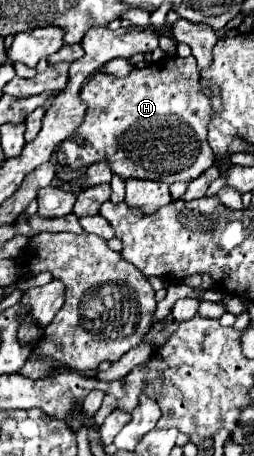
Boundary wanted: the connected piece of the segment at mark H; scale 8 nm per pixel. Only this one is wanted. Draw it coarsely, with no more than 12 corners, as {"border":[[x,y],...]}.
{"border":[[194,56],[96,72],[68,168],[174,184],[216,162]]}

